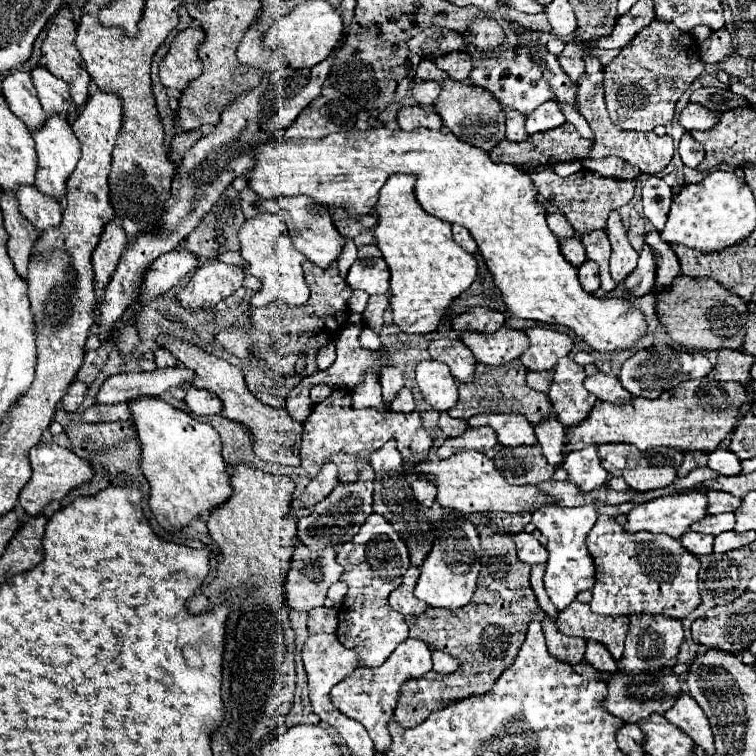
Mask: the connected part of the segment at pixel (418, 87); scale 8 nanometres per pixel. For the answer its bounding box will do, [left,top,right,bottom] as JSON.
[412,81,440,107]

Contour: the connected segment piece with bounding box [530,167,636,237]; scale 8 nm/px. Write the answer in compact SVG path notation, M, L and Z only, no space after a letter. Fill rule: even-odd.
M542 167L542 169L532 169L530 177L532 177L534 185L538 187L538 191L566 215L566 219L574 227L574 233L580 235L580 237L584 233L592 233L592 231L598 231L598 229L606 231L608 213L612 209L618 209L618 207L630 203L630 199L636 193L636 183L634 181L602 177L602 175L592 173L588 169L582 169L574 175L570 175L568 179L562 179L552 171L552 167Z

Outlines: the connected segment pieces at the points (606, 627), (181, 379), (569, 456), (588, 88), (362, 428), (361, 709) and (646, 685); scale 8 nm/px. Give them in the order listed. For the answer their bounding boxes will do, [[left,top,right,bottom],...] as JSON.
[[556,601,628,659],[96,365,196,405],[562,445,608,493],[576,57,674,175],[300,389,432,481],[330,639,432,753],[602,673,682,723]]

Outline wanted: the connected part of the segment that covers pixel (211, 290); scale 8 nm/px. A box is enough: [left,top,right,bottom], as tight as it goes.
[178,259,244,309]

